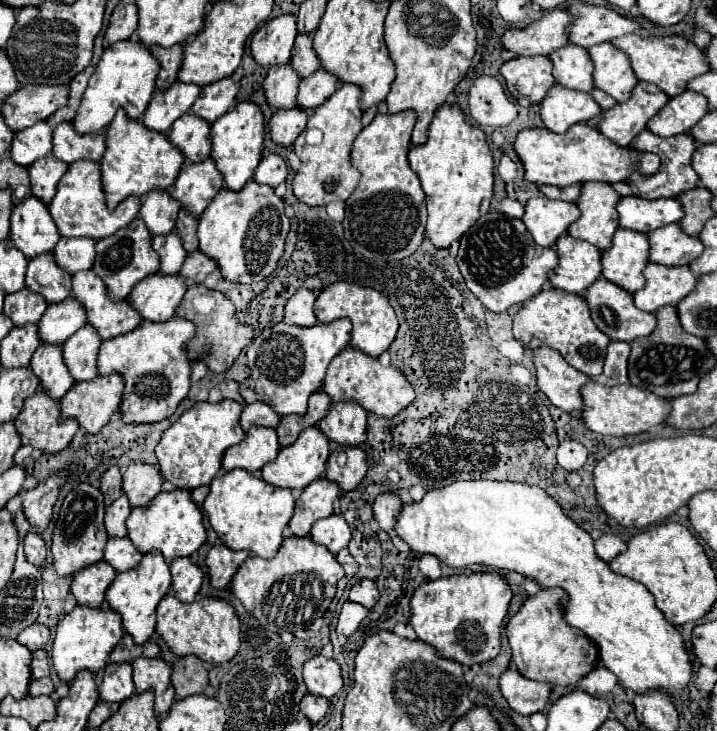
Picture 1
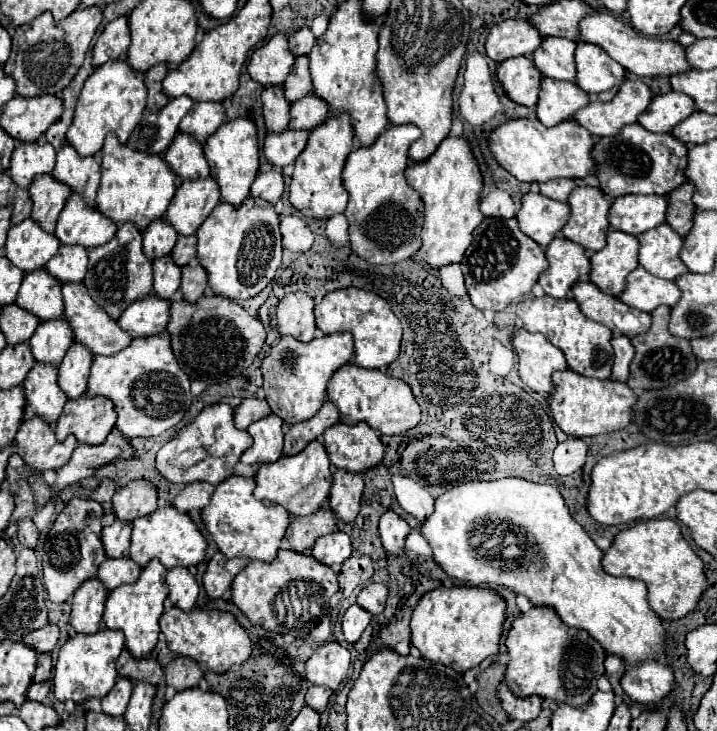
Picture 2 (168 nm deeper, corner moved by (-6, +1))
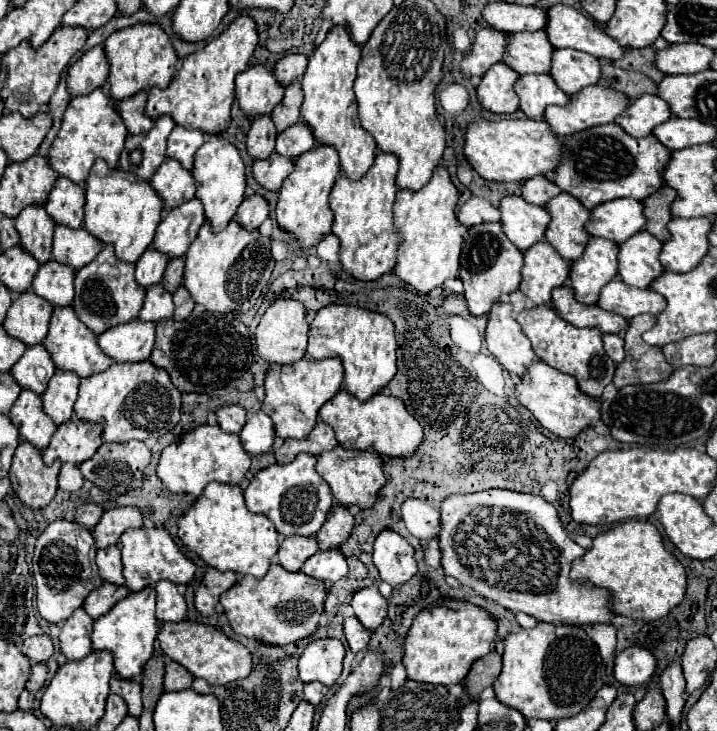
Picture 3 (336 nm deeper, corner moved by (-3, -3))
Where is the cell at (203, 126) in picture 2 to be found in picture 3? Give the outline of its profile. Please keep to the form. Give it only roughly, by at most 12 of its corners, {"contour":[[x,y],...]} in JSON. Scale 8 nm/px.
{"contour":[[176,126],[168,136],[166,154],[190,170],[206,136]]}

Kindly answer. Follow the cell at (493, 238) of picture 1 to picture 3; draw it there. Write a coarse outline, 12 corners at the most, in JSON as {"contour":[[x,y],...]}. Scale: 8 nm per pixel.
{"contour":[[500,222],[470,226],[460,254],[468,310],[518,290],[524,256]]}

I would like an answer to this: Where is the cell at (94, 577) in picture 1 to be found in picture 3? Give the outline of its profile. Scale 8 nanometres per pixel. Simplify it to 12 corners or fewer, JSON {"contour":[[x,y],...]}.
{"contour":[[78,608],[62,624],[60,652],[68,662],[92,652],[92,618]]}

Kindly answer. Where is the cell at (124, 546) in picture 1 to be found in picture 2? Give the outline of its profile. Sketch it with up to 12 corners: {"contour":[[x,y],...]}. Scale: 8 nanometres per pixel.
{"contour":[[129,556],[107,558],[97,578],[113,590],[135,582],[141,566]]}

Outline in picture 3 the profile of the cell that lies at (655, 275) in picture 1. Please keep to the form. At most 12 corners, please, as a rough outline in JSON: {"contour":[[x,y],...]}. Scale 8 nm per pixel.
{"contour":[[612,280],[596,304],[630,320],[662,312],[666,300],[650,288]]}

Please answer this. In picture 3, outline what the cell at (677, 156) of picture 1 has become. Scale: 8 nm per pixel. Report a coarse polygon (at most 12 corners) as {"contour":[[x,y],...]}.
{"contour":[[618,124],[562,138],[552,182],[592,210],[644,200],[670,150]]}

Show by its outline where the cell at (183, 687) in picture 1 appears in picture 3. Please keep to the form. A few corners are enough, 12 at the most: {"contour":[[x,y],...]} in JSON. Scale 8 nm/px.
{"contour":[[168,660],[164,690],[186,690],[192,676],[180,664]]}

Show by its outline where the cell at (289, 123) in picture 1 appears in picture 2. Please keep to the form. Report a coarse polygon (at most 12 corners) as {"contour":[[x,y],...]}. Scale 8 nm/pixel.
{"contour":[[269,132],[263,152],[275,168],[293,164],[309,132]]}

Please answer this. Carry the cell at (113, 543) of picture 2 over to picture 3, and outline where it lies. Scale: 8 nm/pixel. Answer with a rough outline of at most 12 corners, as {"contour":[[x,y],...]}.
{"contour":[[110,546],[96,554],[104,582],[124,584],[120,548]]}

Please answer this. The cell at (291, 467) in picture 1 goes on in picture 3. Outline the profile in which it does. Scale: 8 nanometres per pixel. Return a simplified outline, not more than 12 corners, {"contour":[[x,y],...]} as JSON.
{"contour":[[316,456],[260,470],[248,510],[314,536],[332,508]]}

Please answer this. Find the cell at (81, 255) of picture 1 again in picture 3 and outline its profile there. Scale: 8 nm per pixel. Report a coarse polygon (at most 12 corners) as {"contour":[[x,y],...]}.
{"contour":[[46,262],[32,290],[54,308],[70,306],[74,270]]}

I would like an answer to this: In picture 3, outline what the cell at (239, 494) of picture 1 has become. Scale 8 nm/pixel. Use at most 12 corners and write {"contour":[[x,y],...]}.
{"contour":[[212,482],[178,538],[220,572],[262,578],[274,524],[240,486]]}

